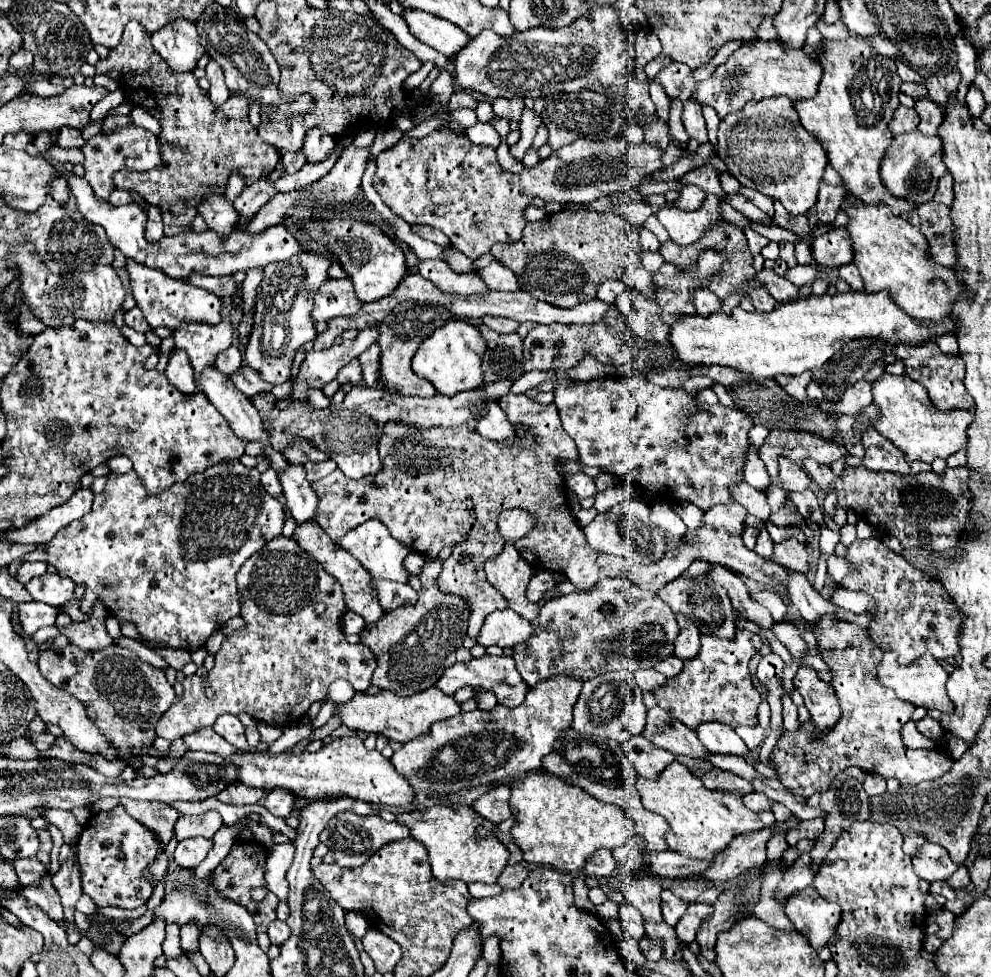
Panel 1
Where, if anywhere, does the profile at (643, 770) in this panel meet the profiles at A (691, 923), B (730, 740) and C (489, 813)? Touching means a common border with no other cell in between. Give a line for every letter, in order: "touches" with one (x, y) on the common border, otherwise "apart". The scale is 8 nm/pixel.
A: apart
B: apart
C: apart

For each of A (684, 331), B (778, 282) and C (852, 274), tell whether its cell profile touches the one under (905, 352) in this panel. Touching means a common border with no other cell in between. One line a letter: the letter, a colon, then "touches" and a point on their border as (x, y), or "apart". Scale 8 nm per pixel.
A: touches (913, 345)
B: apart
C: apart

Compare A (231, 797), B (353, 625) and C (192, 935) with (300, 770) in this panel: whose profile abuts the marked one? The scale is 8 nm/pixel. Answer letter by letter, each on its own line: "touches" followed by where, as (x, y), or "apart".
A: touches (250, 786)
B: apart
C: apart

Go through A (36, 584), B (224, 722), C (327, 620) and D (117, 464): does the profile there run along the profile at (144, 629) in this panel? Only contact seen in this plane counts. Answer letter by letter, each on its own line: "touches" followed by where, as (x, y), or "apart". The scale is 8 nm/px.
A: touches (67, 576)
B: apart
C: touches (243, 564)
D: touches (121, 474)

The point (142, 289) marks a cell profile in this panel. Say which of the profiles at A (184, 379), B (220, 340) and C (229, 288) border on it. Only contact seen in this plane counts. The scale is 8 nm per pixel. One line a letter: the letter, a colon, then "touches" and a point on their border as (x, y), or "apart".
A: apart
B: touches (203, 321)
C: touches (203, 288)

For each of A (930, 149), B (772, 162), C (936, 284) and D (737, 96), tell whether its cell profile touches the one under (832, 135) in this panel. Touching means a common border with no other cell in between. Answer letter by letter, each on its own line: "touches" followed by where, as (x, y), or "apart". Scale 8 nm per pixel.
A: touches (883, 183)
B: touches (810, 132)
C: touches (885, 206)
D: touches (819, 81)

